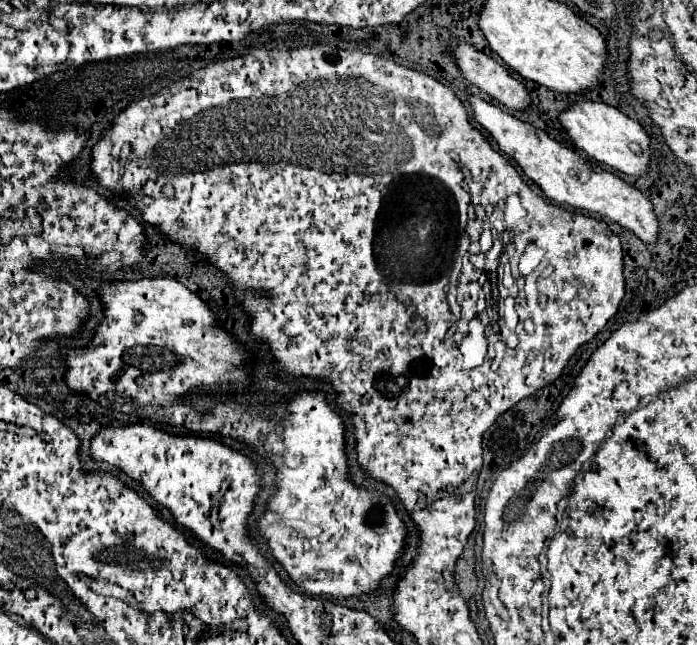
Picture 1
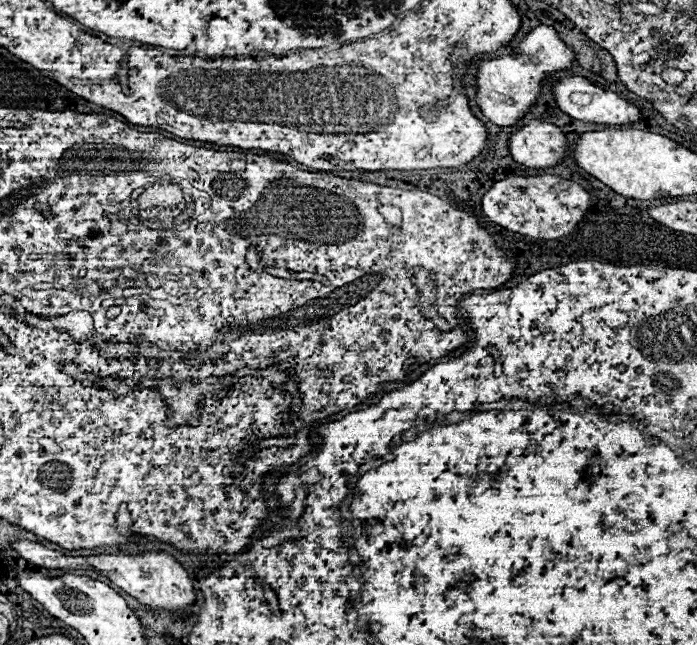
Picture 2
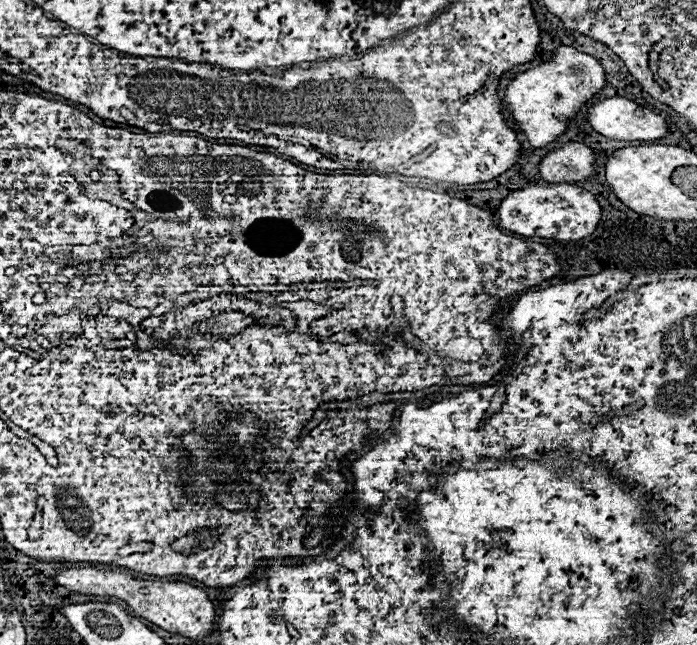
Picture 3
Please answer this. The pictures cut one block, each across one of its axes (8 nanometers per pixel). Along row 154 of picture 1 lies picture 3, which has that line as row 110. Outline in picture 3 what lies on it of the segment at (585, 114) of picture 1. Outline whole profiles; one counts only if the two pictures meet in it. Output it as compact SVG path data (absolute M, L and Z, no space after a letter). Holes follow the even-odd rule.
M606 98L598 104L592 104L588 108L588 118L590 124L596 132L604 134L610 140L624 140L624 142L652 142L652 140L662 140L668 136L668 126L660 114L654 114L652 110L642 110L636 102L626 100L626 98Z

